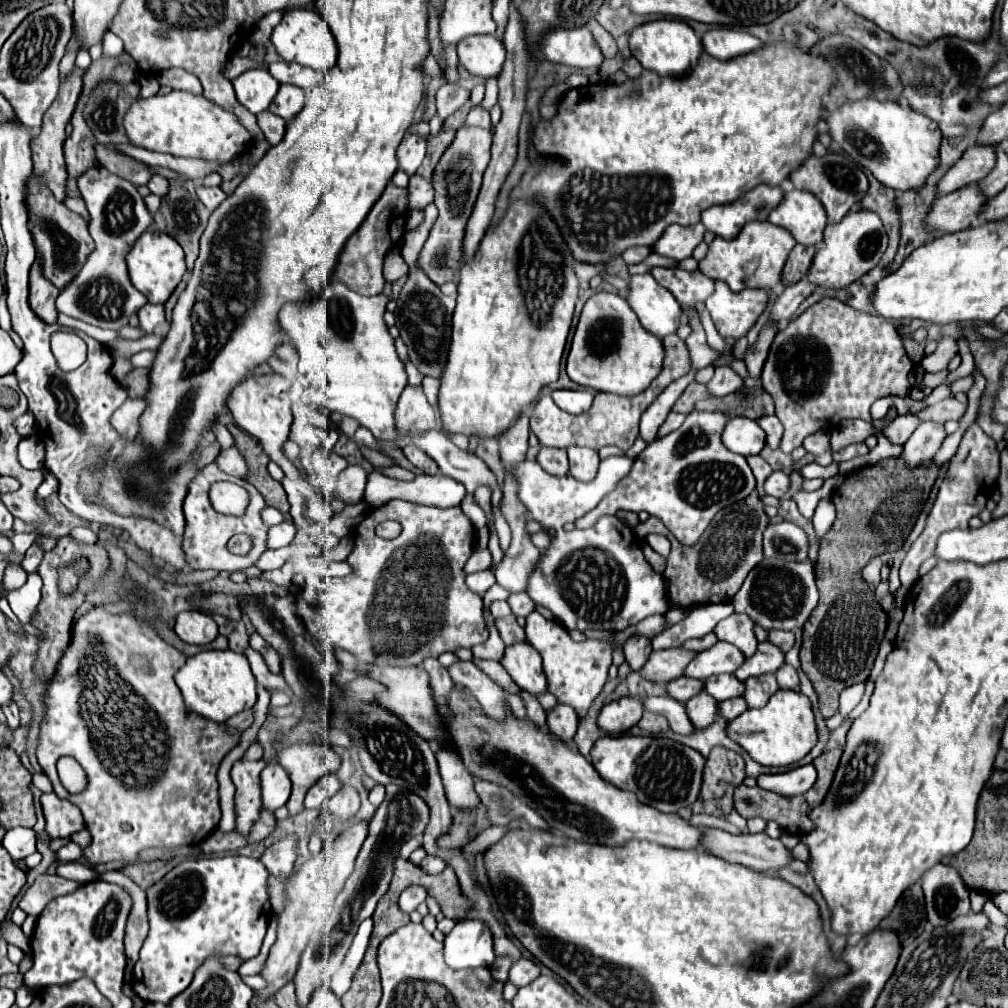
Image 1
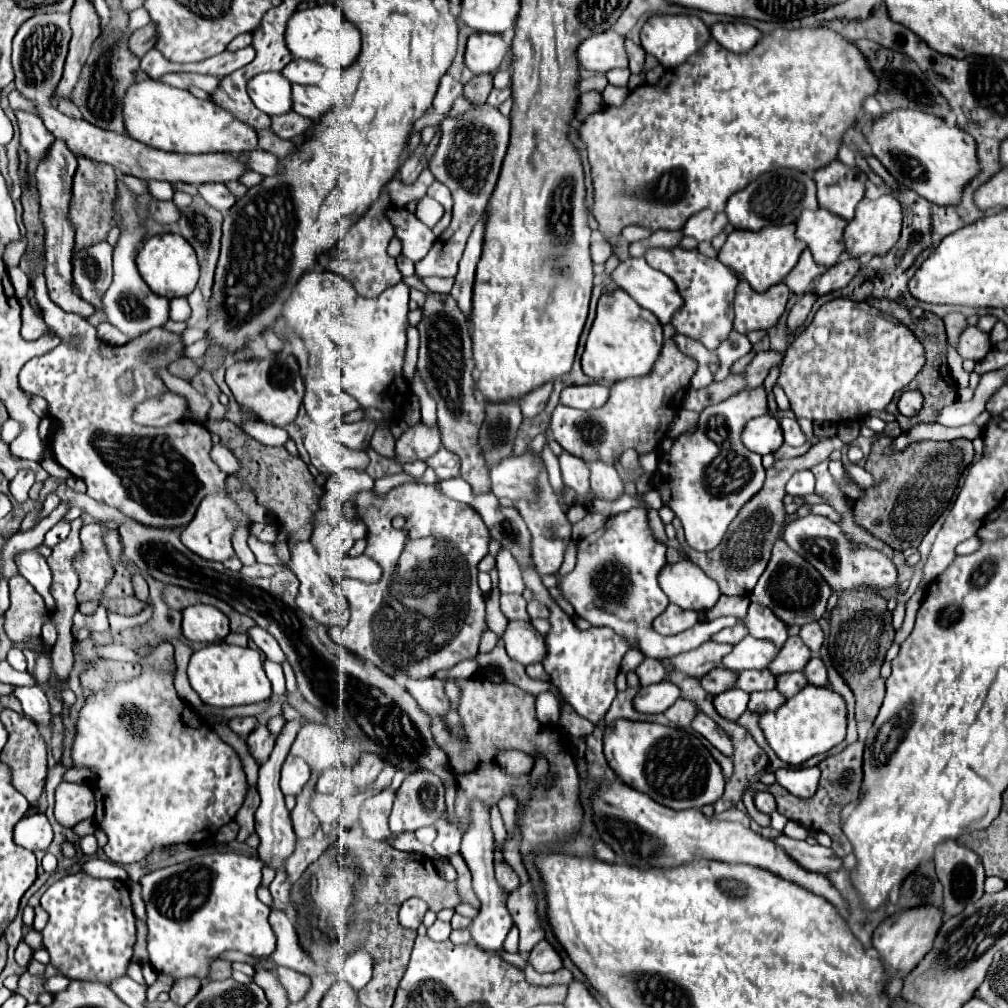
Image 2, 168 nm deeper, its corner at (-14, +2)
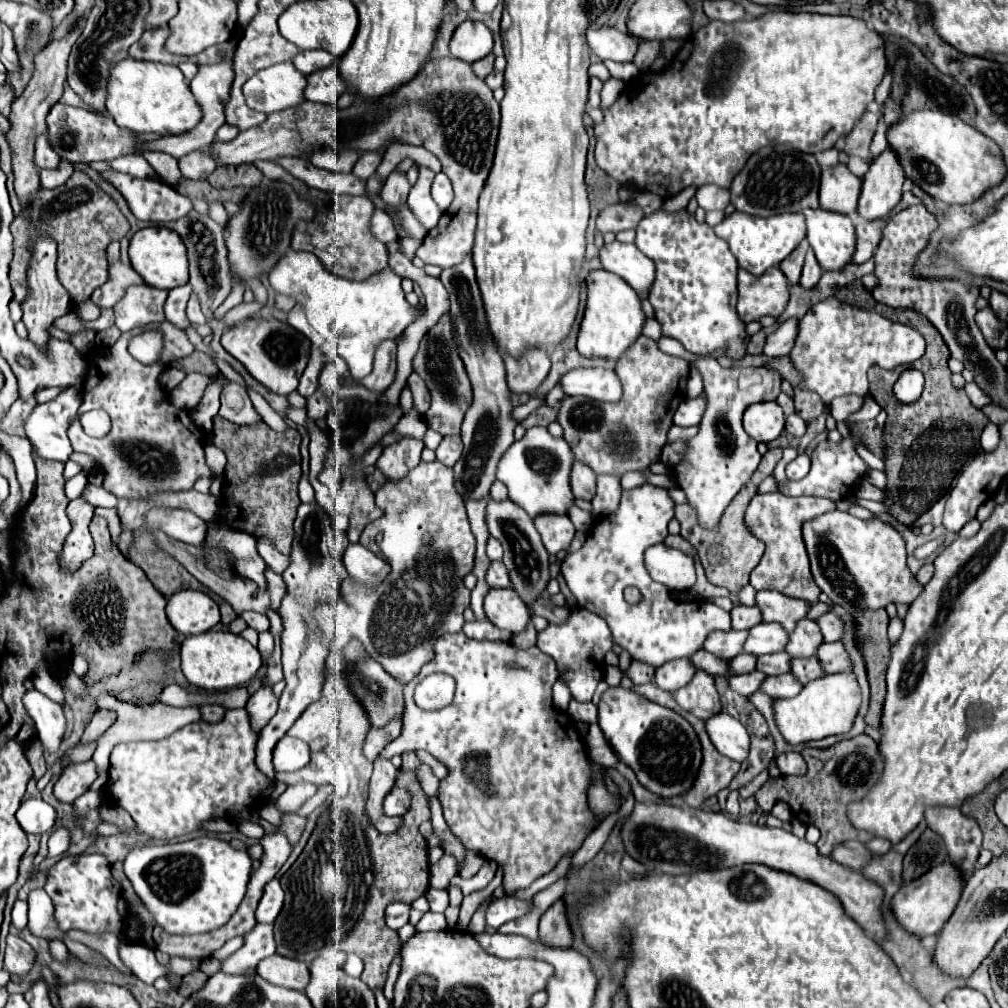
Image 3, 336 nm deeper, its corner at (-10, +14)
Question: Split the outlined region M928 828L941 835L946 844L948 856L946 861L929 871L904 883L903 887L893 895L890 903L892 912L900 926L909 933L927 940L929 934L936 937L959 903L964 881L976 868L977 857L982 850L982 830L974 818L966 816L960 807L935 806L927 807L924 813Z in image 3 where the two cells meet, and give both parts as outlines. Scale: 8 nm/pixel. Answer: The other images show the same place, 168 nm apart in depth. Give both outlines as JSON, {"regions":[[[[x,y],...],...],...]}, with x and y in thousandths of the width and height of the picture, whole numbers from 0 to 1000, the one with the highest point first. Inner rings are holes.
{"regions":[[[[920,801],[917,807],[921,821],[934,828],[940,849],[959,871],[968,861],[974,843],[974,823],[966,812],[958,810],[952,801]]],[[[942,853],[936,854],[931,859],[923,861],[912,871],[897,876],[896,880],[886,888],[883,896],[885,905],[893,919],[900,922],[902,926],[917,933],[921,932],[922,927],[929,930],[947,904],[954,883],[956,883],[956,874],[956,868]]]]}

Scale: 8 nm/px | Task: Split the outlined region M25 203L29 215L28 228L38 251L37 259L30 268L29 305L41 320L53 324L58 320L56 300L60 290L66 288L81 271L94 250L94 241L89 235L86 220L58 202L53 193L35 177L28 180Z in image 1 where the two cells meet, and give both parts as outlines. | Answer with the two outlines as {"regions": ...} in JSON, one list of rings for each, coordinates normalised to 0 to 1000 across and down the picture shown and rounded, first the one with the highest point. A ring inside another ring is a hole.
{"regions":[[[[35,176],[28,179],[25,201],[29,213],[28,226],[33,233],[36,248],[42,252],[42,271],[45,271],[46,276],[49,276],[59,289],[63,288],[74,277],[93,248],[93,239],[88,233],[87,222],[78,212],[58,200],[53,191]]],[[[38,251],[35,261],[30,266],[29,303],[35,312],[47,321],[57,320],[58,309],[56,298],[60,289],[53,280],[42,271],[42,252]]]]}

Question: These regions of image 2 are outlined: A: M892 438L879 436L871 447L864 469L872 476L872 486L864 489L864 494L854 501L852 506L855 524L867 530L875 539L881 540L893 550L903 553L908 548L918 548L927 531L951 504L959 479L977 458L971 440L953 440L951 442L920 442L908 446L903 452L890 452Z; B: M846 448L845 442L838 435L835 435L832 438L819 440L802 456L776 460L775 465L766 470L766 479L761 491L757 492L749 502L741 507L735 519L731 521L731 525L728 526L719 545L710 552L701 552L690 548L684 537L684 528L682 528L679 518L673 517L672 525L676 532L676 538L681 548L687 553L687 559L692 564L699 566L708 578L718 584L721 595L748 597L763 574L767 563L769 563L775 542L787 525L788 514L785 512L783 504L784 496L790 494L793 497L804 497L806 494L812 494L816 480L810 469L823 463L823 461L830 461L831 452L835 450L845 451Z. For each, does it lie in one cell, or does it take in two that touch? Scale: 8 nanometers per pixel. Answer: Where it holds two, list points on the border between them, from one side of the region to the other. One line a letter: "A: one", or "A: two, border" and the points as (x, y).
A: one
B: two, border (809, 470), (797, 471), (786, 482), (786, 493)

